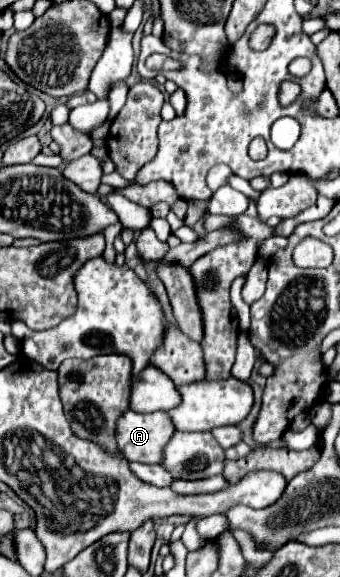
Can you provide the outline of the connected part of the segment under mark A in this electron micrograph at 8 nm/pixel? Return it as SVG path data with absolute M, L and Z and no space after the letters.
M128 410L122 414L116 422L116 446L118 452L128 460L128 462L142 462L142 464L158 464L160 462L160 452L164 450L164 444L168 444L172 432L172 422L168 420L166 412L152 412L152 414L138 414Z

